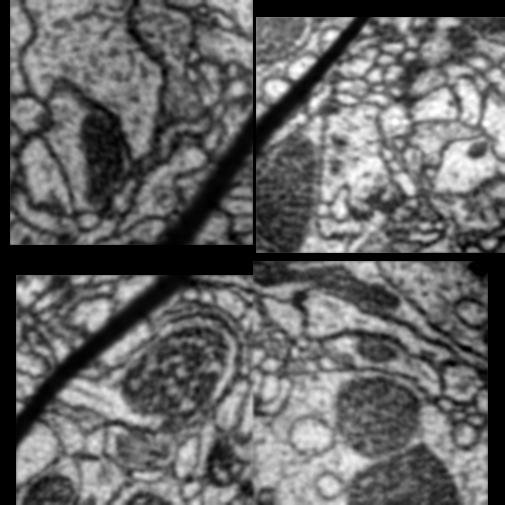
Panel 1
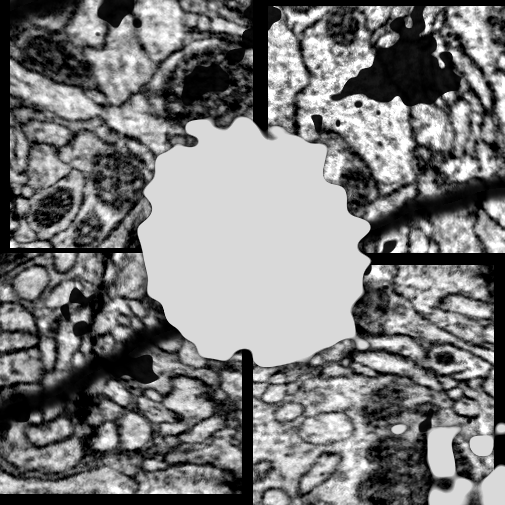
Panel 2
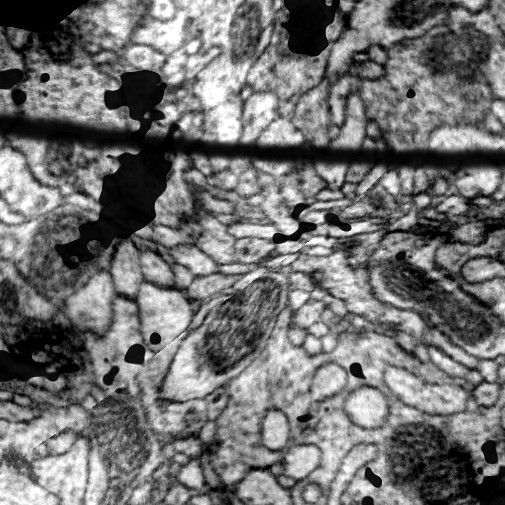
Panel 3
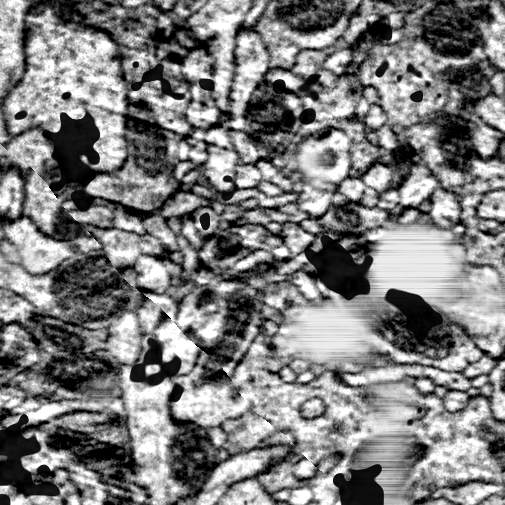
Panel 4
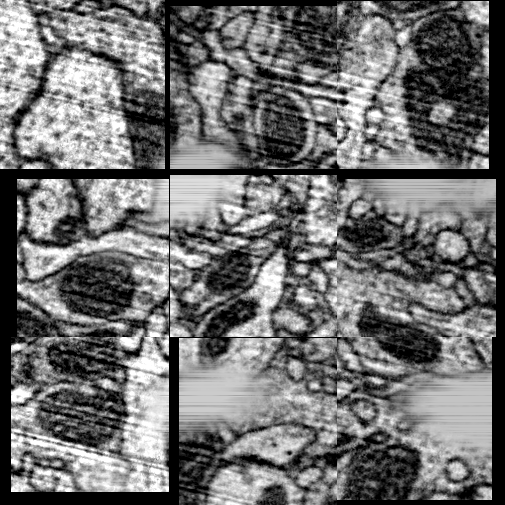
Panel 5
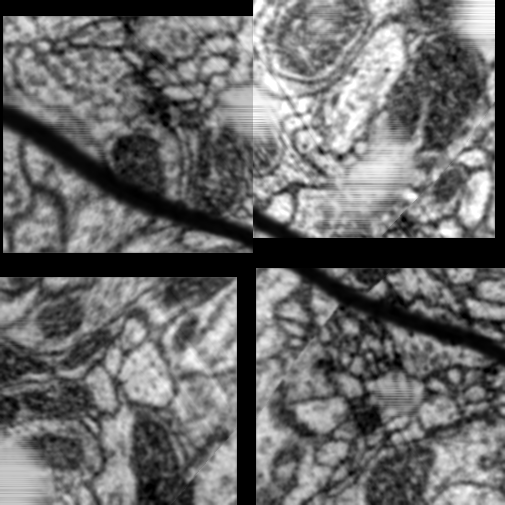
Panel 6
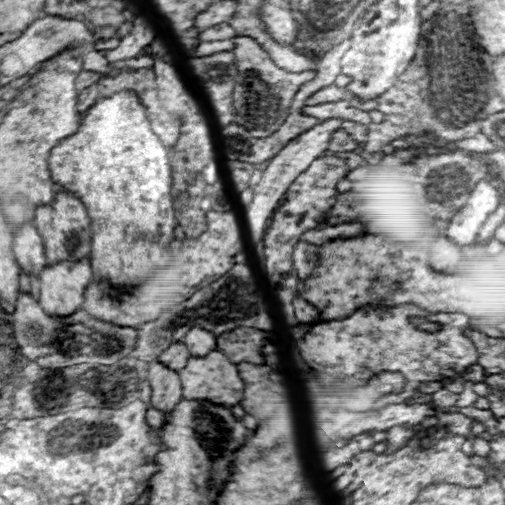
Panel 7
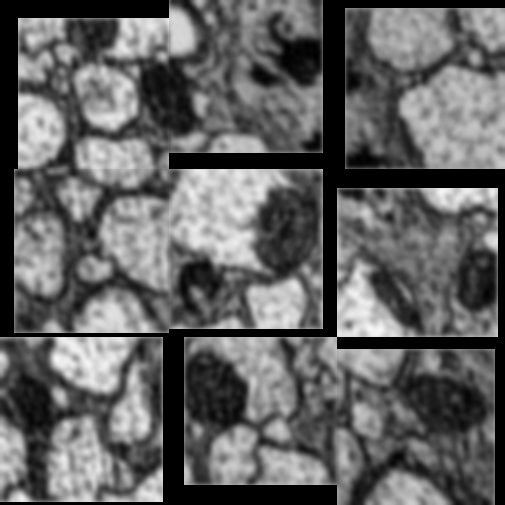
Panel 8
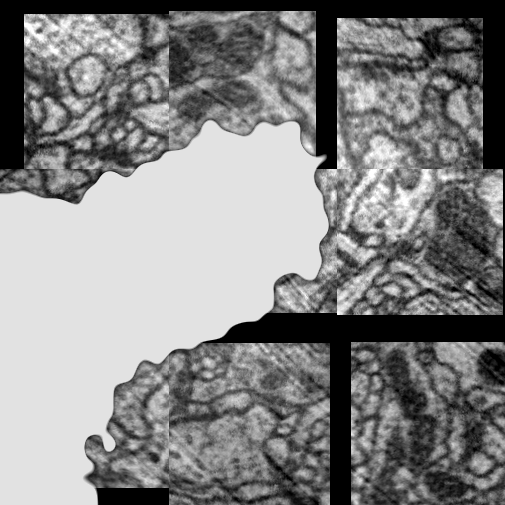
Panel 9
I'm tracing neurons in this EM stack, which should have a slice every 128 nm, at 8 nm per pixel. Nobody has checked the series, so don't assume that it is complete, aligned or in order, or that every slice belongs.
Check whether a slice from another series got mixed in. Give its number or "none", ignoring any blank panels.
8

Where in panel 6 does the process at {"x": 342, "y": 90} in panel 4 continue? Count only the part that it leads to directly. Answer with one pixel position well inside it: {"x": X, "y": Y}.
{"x": 327, "y": 165}

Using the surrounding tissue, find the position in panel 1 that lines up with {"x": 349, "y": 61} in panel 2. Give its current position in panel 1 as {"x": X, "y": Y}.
{"x": 90, "y": 22}

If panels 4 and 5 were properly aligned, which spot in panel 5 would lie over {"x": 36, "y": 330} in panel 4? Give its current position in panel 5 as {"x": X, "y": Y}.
{"x": 40, "y": 327}

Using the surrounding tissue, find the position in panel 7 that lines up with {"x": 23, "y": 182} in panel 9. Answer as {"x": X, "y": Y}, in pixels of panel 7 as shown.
{"x": 243, "y": 333}

